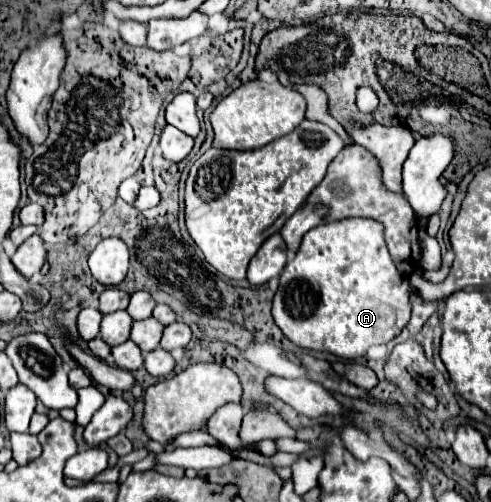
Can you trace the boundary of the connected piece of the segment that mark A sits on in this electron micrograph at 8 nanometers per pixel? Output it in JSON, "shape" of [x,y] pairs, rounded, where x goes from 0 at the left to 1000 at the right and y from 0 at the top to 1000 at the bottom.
{"shape":[[[701,434],[692,442],[664,442],[635,454],[599,518],[591,518],[570,546],[570,574],[558,590],[554,629],[578,669],[611,693],[672,701],[688,713],[725,717],[745,705],[762,685],[786,685],[802,677],[835,637],[835,554],[807,538],[786,482],[782,450],[749,434]]]}

